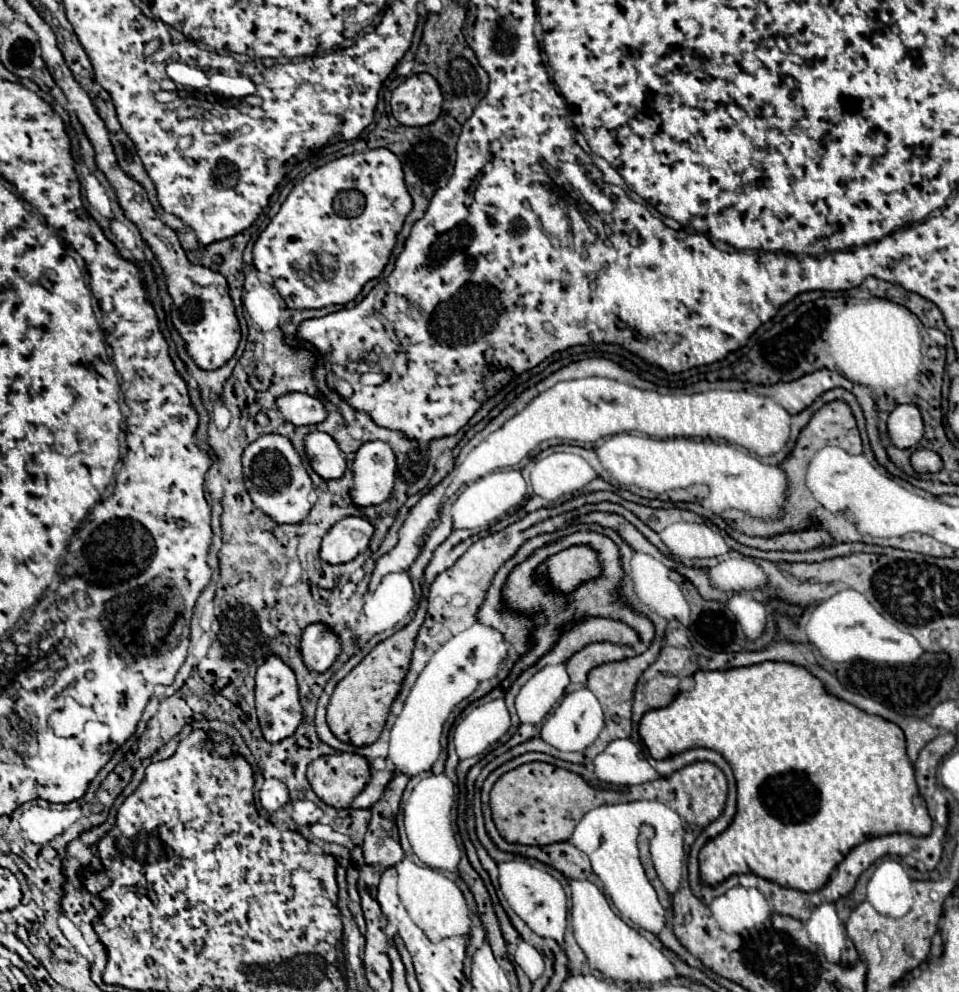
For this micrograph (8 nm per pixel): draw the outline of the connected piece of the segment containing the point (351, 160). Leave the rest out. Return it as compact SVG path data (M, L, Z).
M369 149L339 157L317 167L291 189L279 213L257 239L253 265L257 271L273 277L273 287L291 309L321 309L335 303L347 305L361 293L369 279L381 275L395 247L397 231L401 231L411 207L413 201L407 193L397 155L387 149Z

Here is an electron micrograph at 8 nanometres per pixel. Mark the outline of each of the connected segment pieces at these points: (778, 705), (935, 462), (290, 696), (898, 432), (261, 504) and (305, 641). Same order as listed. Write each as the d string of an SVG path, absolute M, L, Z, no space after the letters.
M759 663L753 667L737 667L737 669L729 669L729 671L697 671L695 673L695 687L691 691L679 693L671 705L663 707L663 709L647 711L643 715L641 725L639 725L639 735L641 735L641 739L643 739L643 743L649 749L653 759L667 759L667 757L679 755L681 751L693 749L693 747L709 747L709 749L721 753L723 759L731 765L731 769L735 773L735 779L737 779L737 815L735 815L733 823L721 835L711 839L699 851L699 875L701 875L701 883L707 887L715 887L715 885L723 883L725 879L729 879L731 875L753 873L757 877L773 881L781 887L813 893L829 881L833 867L837 867L845 859L845 855L853 847L861 845L865 839L893 835L893 833L909 833L909 835L917 835L917 837L925 837L931 833L933 821L927 815L925 799L917 791L913 767L911 767L911 761L905 753L903 731L891 721L885 721L877 715L863 713L855 705L841 701L837 697L831 697L825 691L823 683L817 677L809 675L809 671L805 671L803 667L793 667L791 663Z
M917 449L911 455L911 465L917 473L937 473L941 469L941 457L929 449Z
M269 657L259 669L255 677L255 707L257 707L257 719L263 731L263 737L269 743L279 743L285 737L291 737L295 729L299 727L303 719L303 709L299 703L299 693L297 693L297 681L293 671L277 657Z
M897 405L887 419L887 433L897 449L917 447L923 437L921 413L915 405Z
M261 435L257 441L253 441L245 453L243 453L243 477L245 477L245 487L251 495L251 501L257 509L261 509L265 515L269 515L275 523L301 523L309 511L311 511L311 491L313 491L313 483L307 475L307 469L303 467L301 457L295 453L293 445L289 443L289 439L281 437L281 435Z
M309 625L301 635L301 657L309 671L325 673L339 655L339 641L325 625Z

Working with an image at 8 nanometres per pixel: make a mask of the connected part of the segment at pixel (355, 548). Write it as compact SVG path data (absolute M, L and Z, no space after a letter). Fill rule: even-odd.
M345 517L327 531L319 555L325 563L331 565L347 563L355 559L361 551L365 551L371 535L373 535L371 523L365 523L365 519L359 517Z

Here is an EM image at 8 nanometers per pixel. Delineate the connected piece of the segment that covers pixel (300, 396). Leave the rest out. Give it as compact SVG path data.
M285 393L275 399L277 409L285 417L285 421L293 425L315 425L325 419L325 407L319 399L309 397L305 393Z

